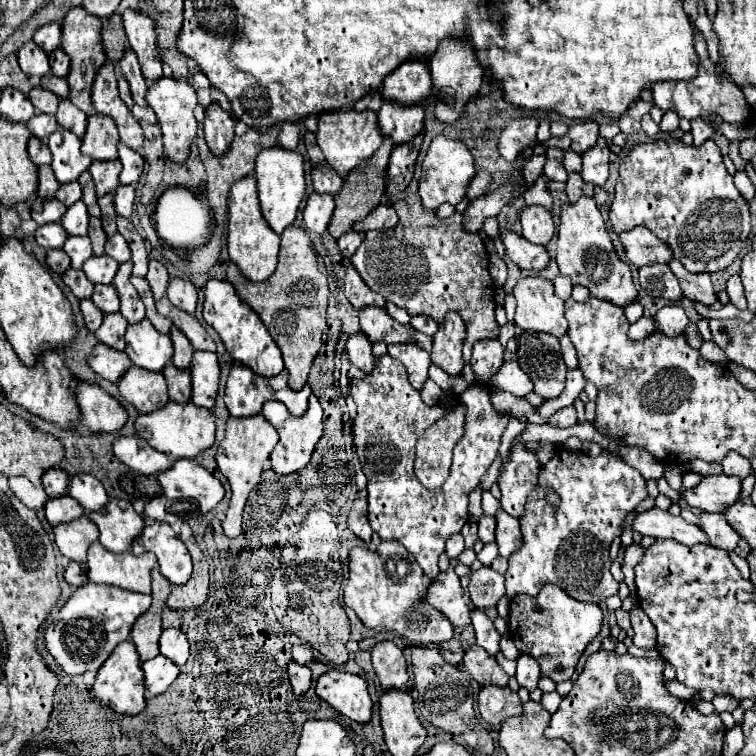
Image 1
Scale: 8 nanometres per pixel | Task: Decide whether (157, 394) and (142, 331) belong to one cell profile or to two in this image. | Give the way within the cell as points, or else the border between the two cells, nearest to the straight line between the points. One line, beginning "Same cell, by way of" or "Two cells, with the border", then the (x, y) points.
Two cells, with the border (132, 365), (141, 368), (146, 368), (147, 370), (153, 370), (153, 372), (162, 372)

